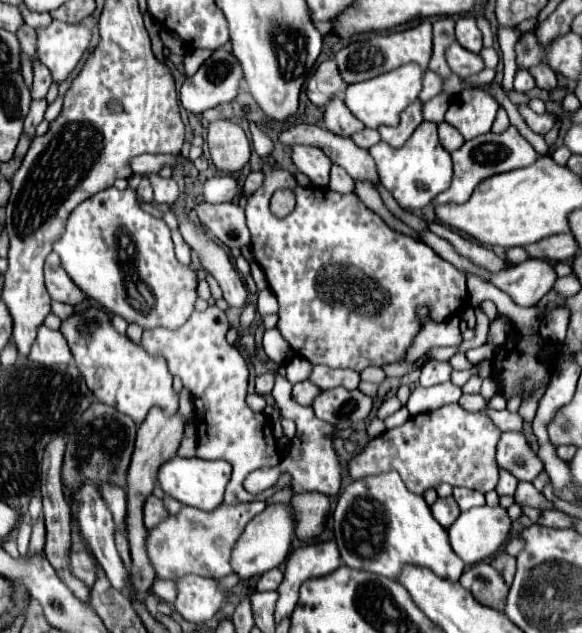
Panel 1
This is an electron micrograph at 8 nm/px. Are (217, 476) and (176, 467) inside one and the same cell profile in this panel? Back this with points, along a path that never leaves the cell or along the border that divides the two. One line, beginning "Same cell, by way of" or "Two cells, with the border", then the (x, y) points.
Same cell, by way of (197, 471)

